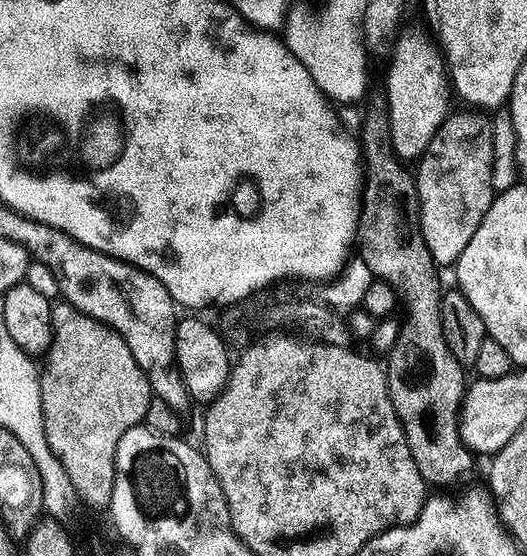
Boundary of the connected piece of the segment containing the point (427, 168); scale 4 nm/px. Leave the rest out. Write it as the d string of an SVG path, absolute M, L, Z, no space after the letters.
M453 111L444 119L414 168L422 238L438 266L455 265L470 238L474 238L474 230L482 226L482 218L486 218L486 210L490 210L494 195L493 121L487 120L483 111L464 111L468 112Z

